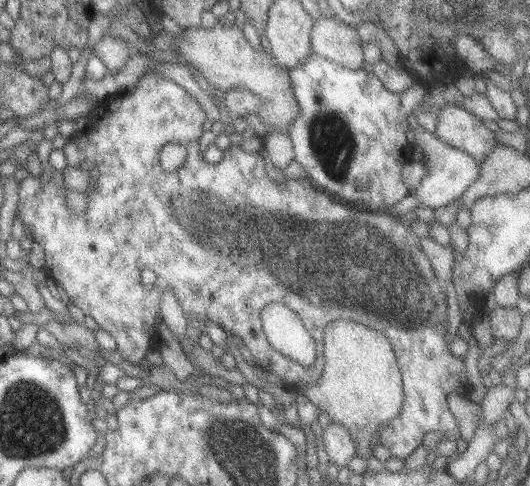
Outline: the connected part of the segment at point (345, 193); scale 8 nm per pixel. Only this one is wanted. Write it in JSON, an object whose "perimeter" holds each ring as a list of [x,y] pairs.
{"perimeter":[[[312,53],[301,64],[287,68],[285,72],[298,106],[298,115],[289,125],[287,135],[292,144],[293,159],[303,169],[308,181],[328,196],[352,201],[361,208],[393,211],[396,203],[409,194],[401,180],[405,163],[403,152],[407,152],[403,148],[408,141],[406,115],[413,112],[426,95],[425,88],[413,82],[407,90],[394,93],[386,90],[374,74],[366,72],[363,67],[343,68]]]}

